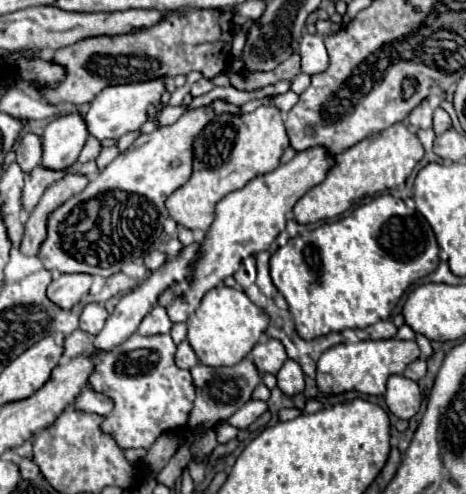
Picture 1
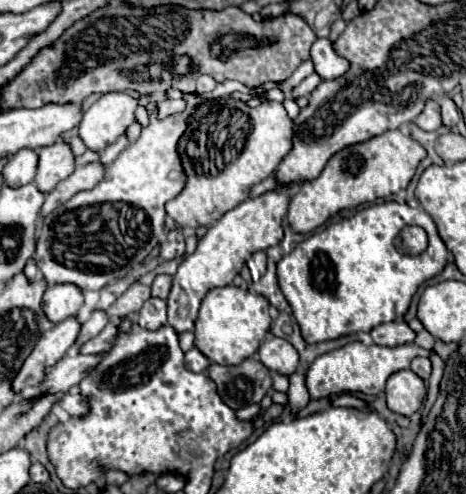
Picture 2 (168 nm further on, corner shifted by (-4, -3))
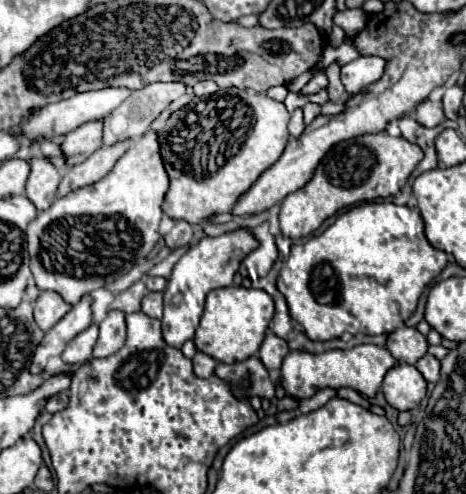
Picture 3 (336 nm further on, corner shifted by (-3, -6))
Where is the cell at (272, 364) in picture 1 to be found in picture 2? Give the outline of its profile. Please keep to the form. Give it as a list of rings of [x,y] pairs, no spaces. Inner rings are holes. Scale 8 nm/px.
[[[267,335],[267,339],[261,343],[259,359],[267,369],[283,375],[291,375],[299,367],[299,355],[295,347],[287,339],[273,335]]]

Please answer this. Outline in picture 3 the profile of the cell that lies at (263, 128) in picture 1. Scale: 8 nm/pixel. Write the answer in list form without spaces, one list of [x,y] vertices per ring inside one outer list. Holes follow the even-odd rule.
[[[228,88],[218,94],[200,100],[194,98],[190,104],[174,112],[158,130],[160,134],[160,154],[170,176],[170,190],[164,198],[162,210],[172,220],[186,220],[188,224],[200,224],[210,216],[230,212],[236,200],[258,180],[258,176],[268,170],[284,152],[290,132],[290,114],[282,102],[256,94],[252,90]]]

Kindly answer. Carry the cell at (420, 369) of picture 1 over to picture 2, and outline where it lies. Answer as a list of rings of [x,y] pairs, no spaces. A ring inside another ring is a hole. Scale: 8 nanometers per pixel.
[[[415,357],[411,361],[411,371],[415,371],[423,381],[427,381],[431,375],[431,361],[427,357]]]

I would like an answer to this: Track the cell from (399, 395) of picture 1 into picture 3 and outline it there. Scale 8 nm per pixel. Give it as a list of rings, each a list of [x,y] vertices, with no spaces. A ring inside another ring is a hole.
[[[396,364],[388,370],[382,382],[382,392],[392,408],[414,410],[426,396],[426,380],[414,366]]]

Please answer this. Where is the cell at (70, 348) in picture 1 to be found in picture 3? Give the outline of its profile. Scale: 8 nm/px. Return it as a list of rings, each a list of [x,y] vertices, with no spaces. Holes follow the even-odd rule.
[[[120,310],[108,312],[108,316],[100,322],[100,336],[92,350],[94,358],[108,358],[116,354],[124,346],[126,338],[126,316]]]

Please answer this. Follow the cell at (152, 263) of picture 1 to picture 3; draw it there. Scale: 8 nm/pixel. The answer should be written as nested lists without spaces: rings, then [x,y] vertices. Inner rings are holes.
[[[178,220],[178,222],[174,224],[174,228],[170,230],[170,234],[164,236],[164,242],[166,242],[166,246],[168,246],[170,250],[182,248],[182,246],[186,246],[190,240],[192,240],[192,226],[190,226],[188,222],[184,222],[184,220]]]

